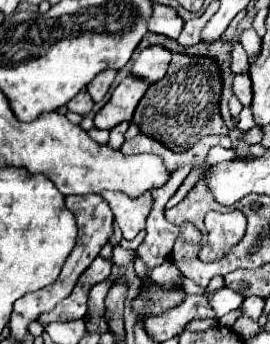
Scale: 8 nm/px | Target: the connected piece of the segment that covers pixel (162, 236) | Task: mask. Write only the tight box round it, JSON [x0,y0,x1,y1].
[137,165,203,269]

